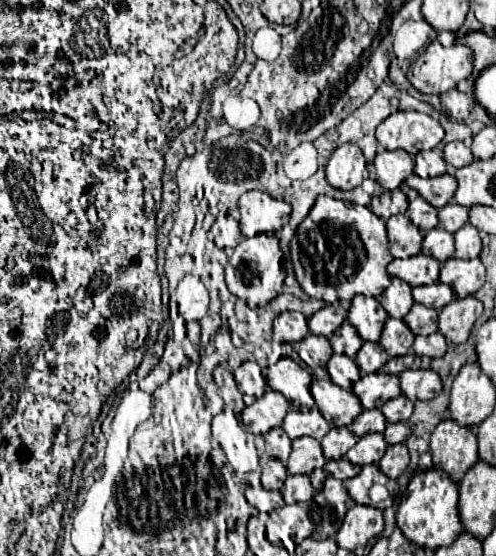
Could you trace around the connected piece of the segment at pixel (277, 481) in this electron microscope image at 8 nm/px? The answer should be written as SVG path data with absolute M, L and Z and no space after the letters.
M269 459L261 473L261 485L265 489L279 489L287 479L287 469L279 459Z

